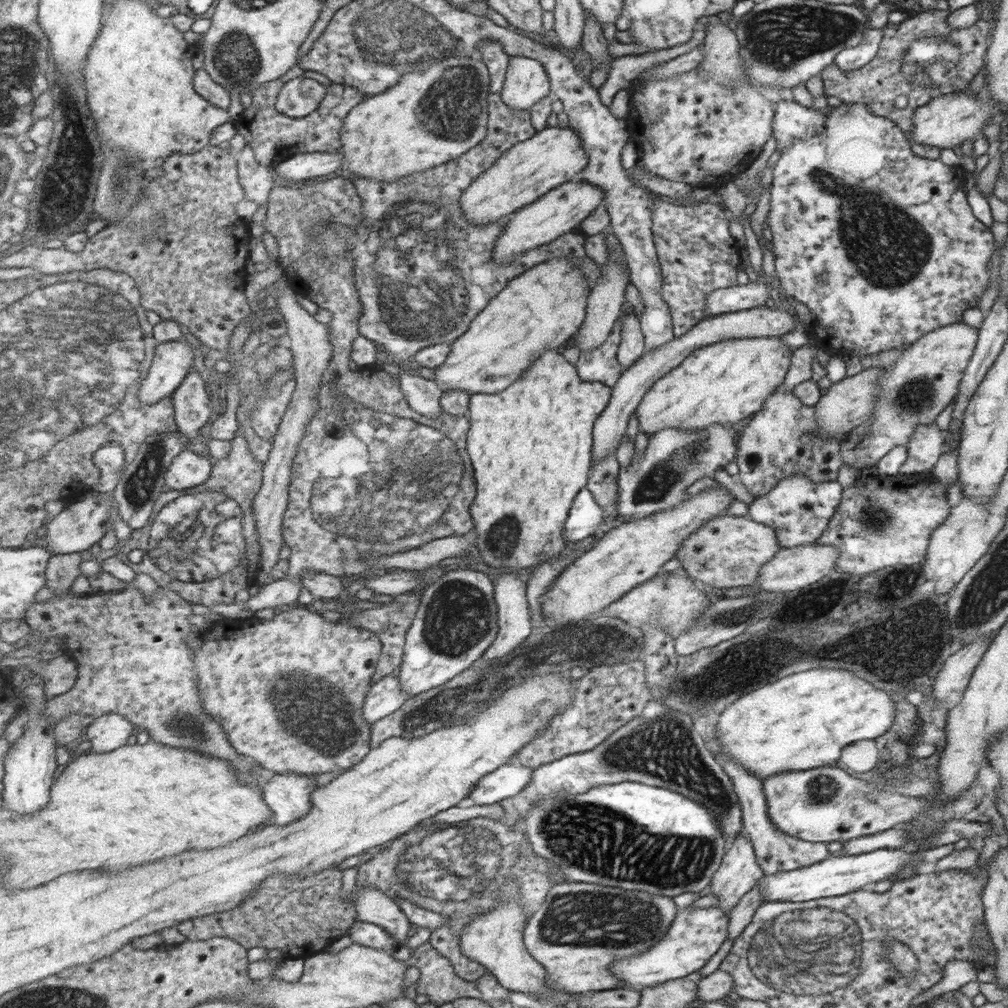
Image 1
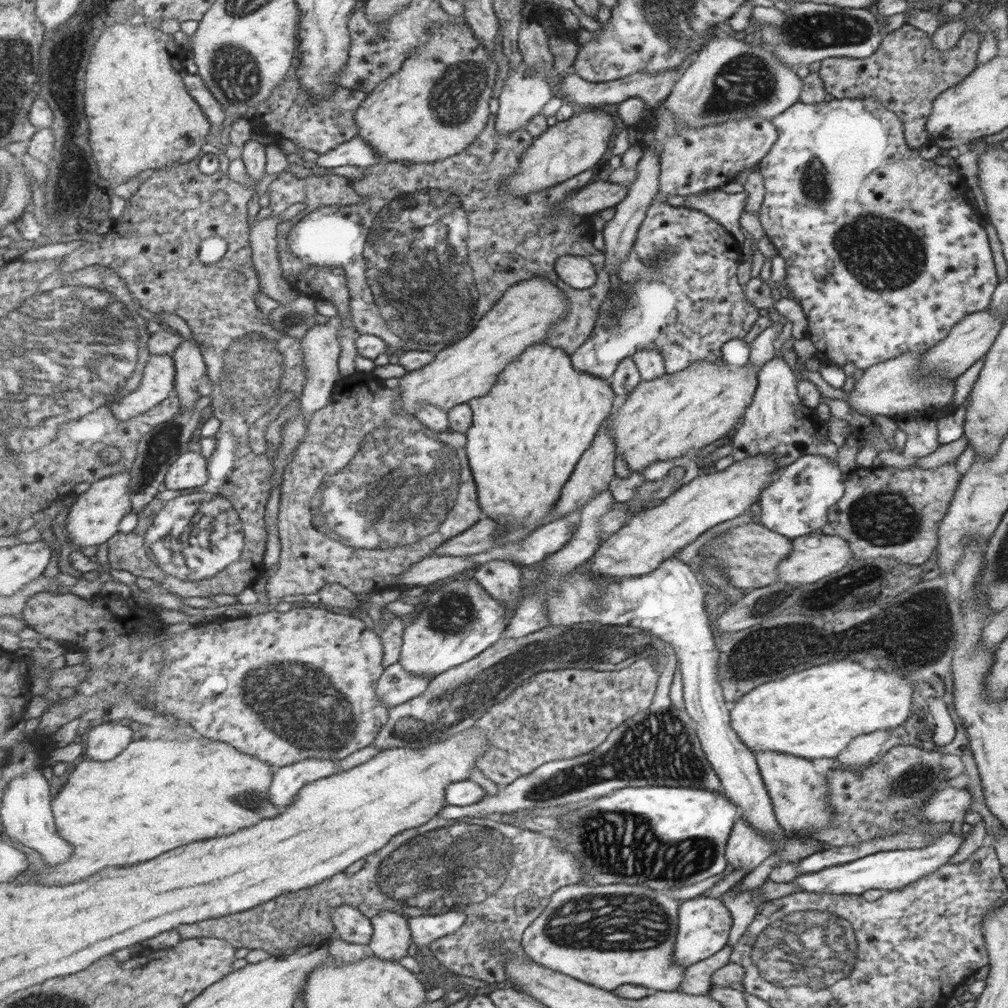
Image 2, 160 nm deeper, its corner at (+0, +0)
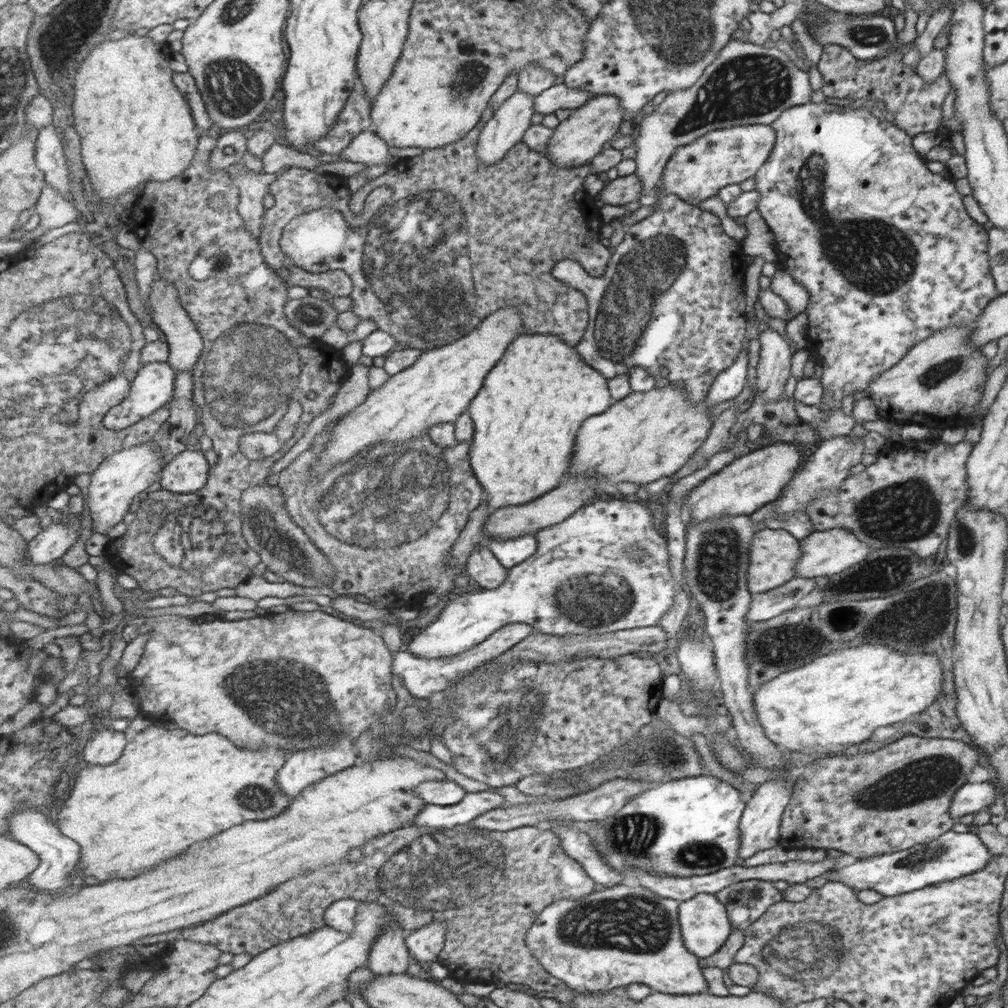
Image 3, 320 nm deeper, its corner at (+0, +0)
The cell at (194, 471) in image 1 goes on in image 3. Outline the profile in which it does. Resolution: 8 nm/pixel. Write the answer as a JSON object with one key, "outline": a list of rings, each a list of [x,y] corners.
{"outline":[[[189,448],[179,453],[163,469],[162,481],[158,487],[179,494],[197,492],[208,484],[210,471],[211,467],[203,453]]]}

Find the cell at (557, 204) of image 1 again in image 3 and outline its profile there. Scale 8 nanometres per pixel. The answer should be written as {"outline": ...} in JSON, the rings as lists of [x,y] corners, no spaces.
{"outline":[[[630,174],[606,181],[598,197],[604,205],[625,206],[637,201],[643,188],[639,177]]]}

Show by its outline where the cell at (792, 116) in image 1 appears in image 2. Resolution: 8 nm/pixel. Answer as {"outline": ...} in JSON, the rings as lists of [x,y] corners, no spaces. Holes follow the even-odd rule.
{"outline":[[[832,98],[828,102],[792,104],[772,121],[779,133],[779,138],[776,139],[771,148],[773,152],[777,152],[777,154],[771,154],[771,156],[775,156],[773,162],[775,164],[785,162],[785,160],[781,160],[781,156],[787,156],[787,152],[791,150],[793,152],[791,156],[797,156],[795,162],[799,162],[799,166],[795,166],[795,170],[799,170],[799,172],[777,172],[779,168],[765,170],[762,164],[758,165],[756,171],[761,174],[761,178],[764,178],[764,194],[757,212],[760,222],[759,228],[763,230],[762,234],[768,236],[769,242],[784,260],[785,286],[783,287],[786,288],[787,292],[790,290],[791,294],[799,300],[807,321],[805,338],[814,344],[817,354],[826,358],[827,363],[841,368],[845,362],[853,362],[855,368],[865,370],[874,364],[906,352],[927,351],[939,343],[941,339],[944,339],[963,316],[979,312],[989,304],[989,300],[992,300],[991,292],[997,284],[997,276],[993,270],[991,250],[989,250],[985,232],[979,224],[979,218],[969,208],[969,204],[965,200],[965,188],[957,186],[957,182],[963,184],[963,178],[959,174],[951,172],[949,166],[937,166],[932,160],[923,160],[923,157],[919,158],[919,154],[915,150],[911,150],[911,147],[907,148],[904,140],[903,122],[899,122],[896,113],[892,113],[879,100],[873,98]],[[809,128],[813,130],[813,136],[817,136],[815,140],[823,140],[823,154],[821,156],[805,156],[803,154],[805,140],[803,140],[803,144],[797,142],[797,136],[807,134]]]}

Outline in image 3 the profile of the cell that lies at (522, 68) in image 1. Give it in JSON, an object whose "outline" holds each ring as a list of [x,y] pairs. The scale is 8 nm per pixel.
{"outline":[[[518,90],[511,98],[495,107],[495,114],[479,135],[478,159],[481,162],[497,163],[524,140],[535,116],[535,98],[528,92]]]}

